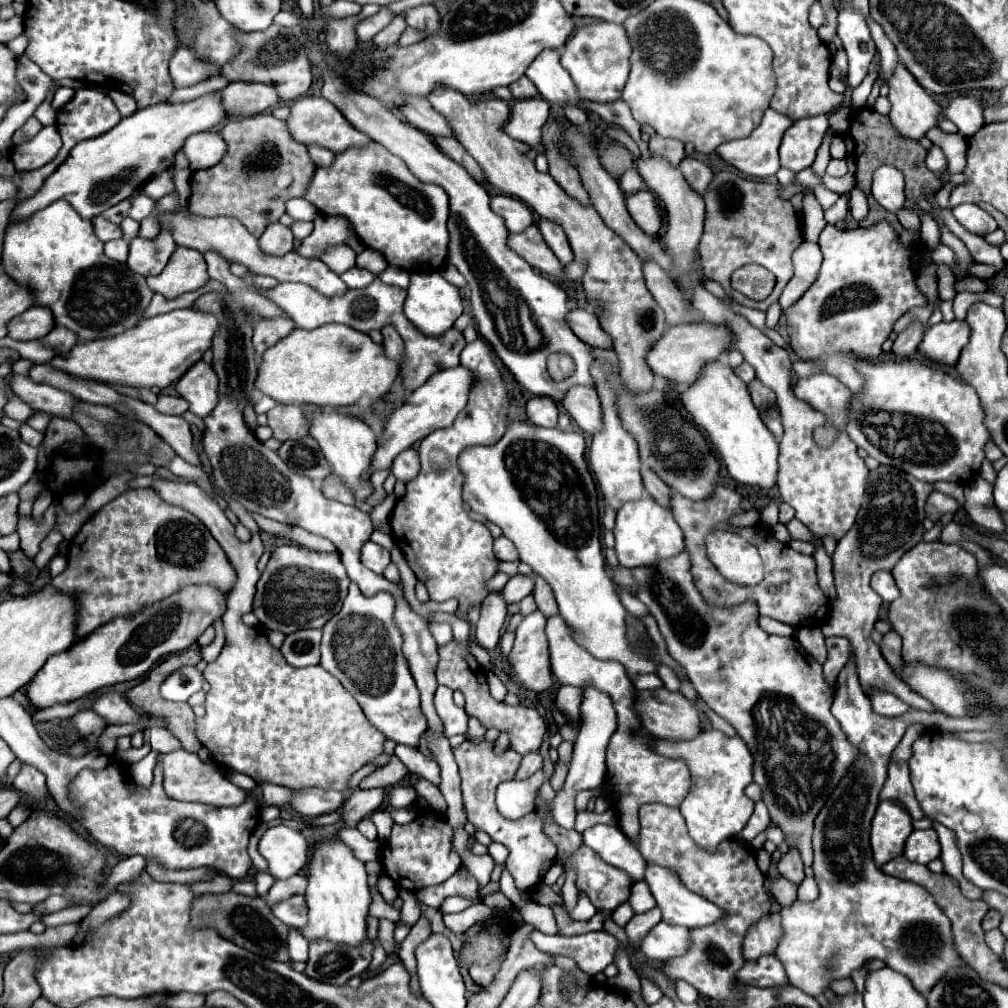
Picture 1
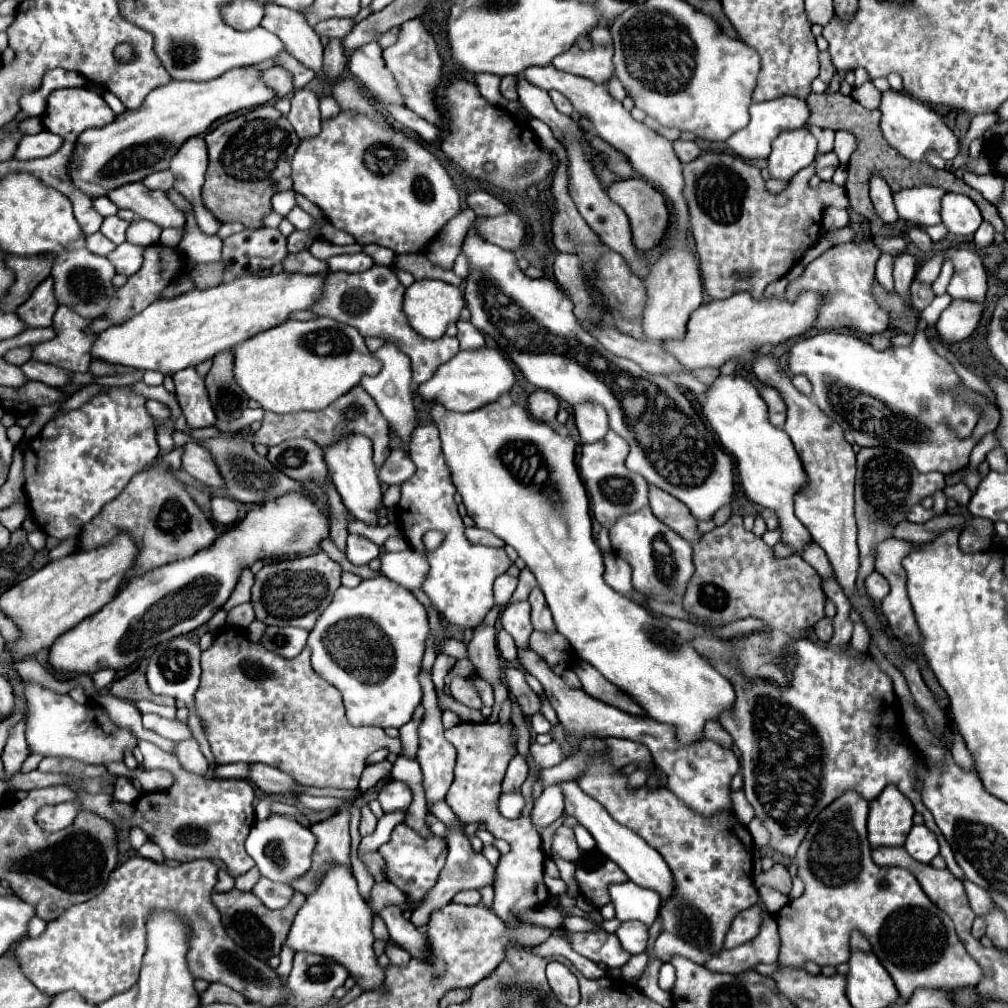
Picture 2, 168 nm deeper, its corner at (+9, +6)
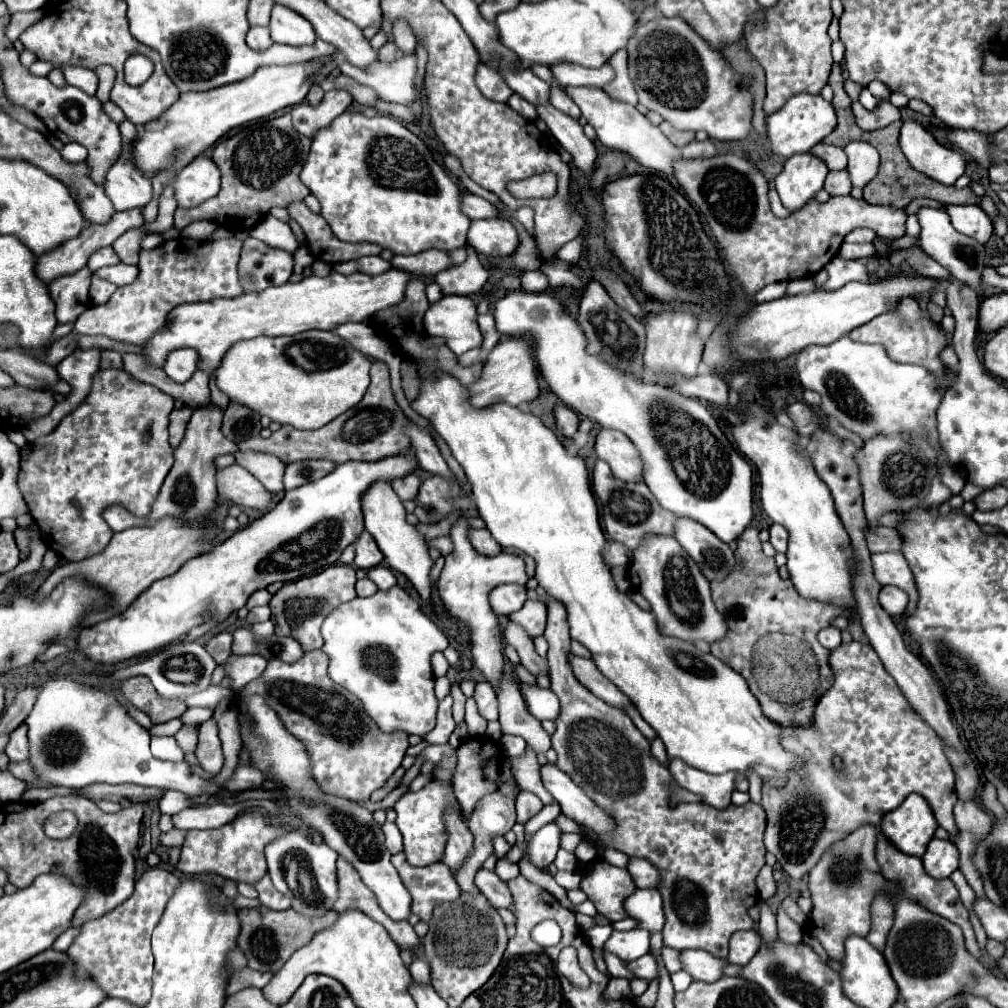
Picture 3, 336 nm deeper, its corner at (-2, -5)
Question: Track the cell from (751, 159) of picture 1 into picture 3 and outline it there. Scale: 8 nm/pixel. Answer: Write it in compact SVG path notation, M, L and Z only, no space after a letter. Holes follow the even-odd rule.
M796 94L786 102L786 106L782 106L782 110L770 114L766 124L768 150L784 158L790 158L798 152L808 152L812 146L822 142L836 128L836 112L832 108L832 102L824 100L820 94Z

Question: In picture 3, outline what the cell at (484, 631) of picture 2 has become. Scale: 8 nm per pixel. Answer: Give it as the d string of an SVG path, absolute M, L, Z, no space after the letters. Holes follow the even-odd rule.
M502 676L498 702L500 702L500 724L504 734L524 738L528 748L532 748L536 754L544 754L546 750L550 750L552 746L550 734L546 734L540 720L528 712L520 686L512 676Z

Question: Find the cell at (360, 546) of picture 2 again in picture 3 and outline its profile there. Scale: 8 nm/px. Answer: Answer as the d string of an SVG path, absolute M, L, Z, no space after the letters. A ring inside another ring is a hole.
M362 532L362 536L356 540L354 546L356 546L356 558L354 558L356 568L370 570L370 568L382 564L384 554L378 550L376 540L368 532Z

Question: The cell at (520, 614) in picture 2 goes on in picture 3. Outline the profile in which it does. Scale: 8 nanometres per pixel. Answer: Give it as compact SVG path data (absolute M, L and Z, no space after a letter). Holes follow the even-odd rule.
M526 600L526 604L518 612L510 614L510 620L518 622L532 638L536 638L544 632L544 626L546 626L546 604Z

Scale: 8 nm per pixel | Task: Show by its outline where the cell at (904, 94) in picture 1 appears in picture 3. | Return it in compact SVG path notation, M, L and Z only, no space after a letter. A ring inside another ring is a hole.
M916 120L904 122L900 146L914 170L944 186L952 186L964 174L964 156L938 144L934 136L926 132Z

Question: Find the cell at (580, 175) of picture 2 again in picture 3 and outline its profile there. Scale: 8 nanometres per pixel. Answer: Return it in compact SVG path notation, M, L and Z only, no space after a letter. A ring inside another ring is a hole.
M552 104L538 106L538 116L548 124L550 134L572 154L572 162L590 176L596 160L596 148L582 132L582 126L578 120L570 118L568 114L562 114Z

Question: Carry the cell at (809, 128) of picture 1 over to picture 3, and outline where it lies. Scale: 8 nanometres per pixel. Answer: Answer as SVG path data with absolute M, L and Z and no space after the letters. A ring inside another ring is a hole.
M810 152L794 154L792 158L788 158L784 164L784 172L776 176L776 190L782 204L790 212L806 206L806 202L814 200L822 190L826 174L828 166Z

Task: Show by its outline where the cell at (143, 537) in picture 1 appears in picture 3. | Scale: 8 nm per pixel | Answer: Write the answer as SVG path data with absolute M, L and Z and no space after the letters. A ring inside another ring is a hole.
M216 406L194 410L192 420L186 428L186 436L182 444L178 446L178 450L174 452L176 462L164 480L164 486L158 494L158 500L152 506L152 512L146 518L136 518L124 506L114 504L102 512L102 518L106 520L106 524L114 532L122 532L132 526L144 526L144 524L152 526L162 516L176 516L176 518L184 518L186 522L198 522L206 514L212 514L212 510L216 508L216 496L218 496L216 492L216 470L218 468L214 466L214 460L220 454L234 454L238 450L236 442L230 442L220 432L220 424L222 424L222 412Z

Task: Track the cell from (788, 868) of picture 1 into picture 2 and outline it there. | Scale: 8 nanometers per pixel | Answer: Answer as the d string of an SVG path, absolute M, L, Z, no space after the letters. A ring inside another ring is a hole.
M775 863L769 871L761 873L761 875L755 875L753 877L753 883L755 887L759 885L769 885L769 887L775 887L777 891L781 893L789 893L791 891L791 875L789 875L789 869L781 863Z

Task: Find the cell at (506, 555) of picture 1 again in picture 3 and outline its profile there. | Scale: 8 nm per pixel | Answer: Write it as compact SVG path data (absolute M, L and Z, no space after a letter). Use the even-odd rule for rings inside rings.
M470 528L470 530L468 530L468 538L470 538L472 546L474 546L480 554L484 554L484 556L494 556L494 554L500 552L498 542L488 534L486 528L480 528L480 530L478 530L478 528Z

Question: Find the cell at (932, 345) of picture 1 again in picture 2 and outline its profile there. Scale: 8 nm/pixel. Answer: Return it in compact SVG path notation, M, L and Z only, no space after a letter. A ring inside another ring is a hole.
M953 301L939 317L939 321L933 325L933 331L937 339L945 345L959 343L967 339L975 327L979 325L983 307L979 303L971 301Z

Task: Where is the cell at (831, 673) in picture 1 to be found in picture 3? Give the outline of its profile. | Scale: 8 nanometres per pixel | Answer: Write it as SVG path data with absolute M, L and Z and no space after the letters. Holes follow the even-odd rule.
M828 626L824 630L818 632L818 642L828 648L828 650L834 650L840 646L840 630L834 628L834 626Z

